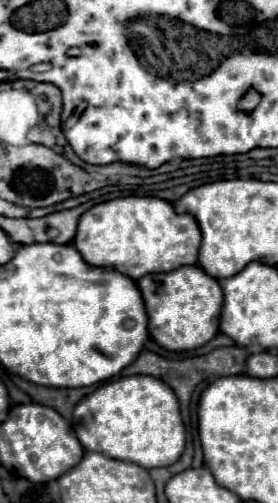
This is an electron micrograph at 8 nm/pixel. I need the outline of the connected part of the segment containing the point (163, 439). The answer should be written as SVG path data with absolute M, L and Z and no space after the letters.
M151 375L121 377L97 387L73 411L73 429L87 451L137 463L145 469L173 465L185 449L185 427L173 389Z

